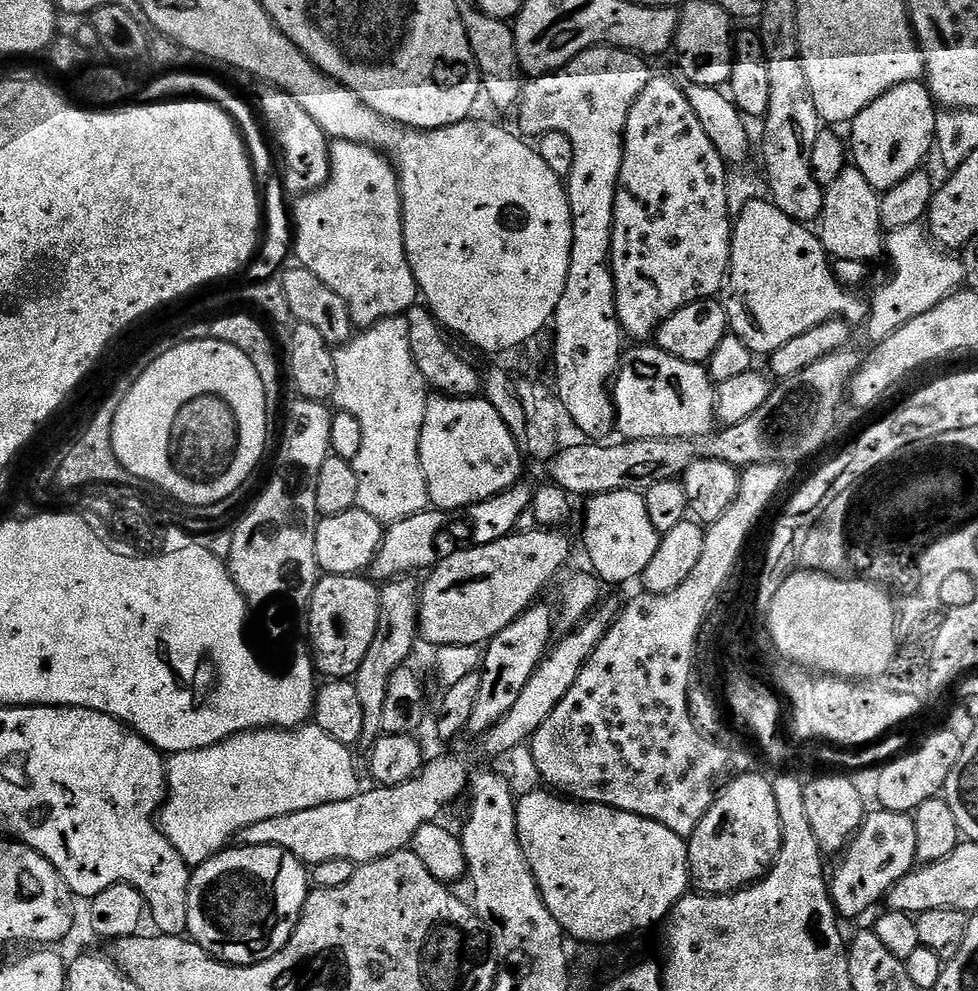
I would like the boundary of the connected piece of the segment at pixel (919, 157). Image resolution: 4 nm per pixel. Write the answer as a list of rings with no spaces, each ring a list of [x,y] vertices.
[[[911,80],[894,86],[882,98],[874,98],[862,114],[850,121],[850,160],[870,186],[880,194],[887,194],[911,172],[921,171],[924,159],[932,148],[936,136],[938,105],[928,90],[927,83]]]

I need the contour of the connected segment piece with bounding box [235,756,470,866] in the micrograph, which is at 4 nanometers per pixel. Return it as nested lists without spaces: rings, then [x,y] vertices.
[[[440,756],[437,760],[429,759],[415,778],[393,788],[372,786],[369,792],[361,791],[349,800],[330,802],[310,810],[298,810],[294,814],[282,814],[254,822],[254,826],[246,826],[246,830],[236,833],[235,843],[240,846],[278,846],[294,854],[305,866],[332,862],[334,858],[353,860],[357,866],[368,864],[372,860],[381,860],[384,856],[405,851],[411,845],[414,834],[418,834],[422,826],[439,821],[444,807],[452,803],[463,788],[465,791],[469,782],[468,764],[462,757]]]

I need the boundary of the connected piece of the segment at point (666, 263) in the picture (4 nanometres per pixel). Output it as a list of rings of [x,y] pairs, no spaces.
[[[653,75],[646,82],[646,90],[638,94],[634,106],[630,106],[630,118],[626,118],[624,131],[624,153],[622,154],[622,170],[618,174],[618,186],[614,198],[614,226],[612,227],[612,277],[616,291],[616,313],[620,319],[620,327],[633,341],[648,342],[655,337],[664,320],[669,320],[678,310],[690,306],[696,300],[711,300],[723,289],[728,278],[728,264],[732,260],[733,217],[728,215],[726,206],[726,186],[730,172],[724,159],[718,154],[710,134],[702,130],[702,122],[698,122],[698,114],[694,114],[694,106],[686,98],[683,87],[675,84],[668,76]]]

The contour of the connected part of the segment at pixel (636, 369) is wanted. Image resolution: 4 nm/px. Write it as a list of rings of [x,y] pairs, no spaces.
[[[632,346],[620,358],[610,391],[616,404],[616,428],[624,440],[695,440],[717,427],[717,385],[702,364],[682,362],[655,346]]]

